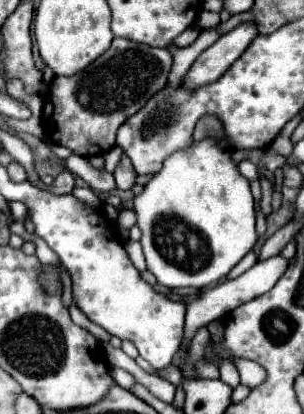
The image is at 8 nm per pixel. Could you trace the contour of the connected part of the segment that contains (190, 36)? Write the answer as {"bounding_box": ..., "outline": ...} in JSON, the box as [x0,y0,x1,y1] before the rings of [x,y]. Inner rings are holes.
{"bounding_box":[175,26,200,47],"outline":[[[191,26],[175,39],[175,45],[177,47],[187,47],[187,45],[191,45],[197,39],[199,34],[200,29],[196,26]]]}

